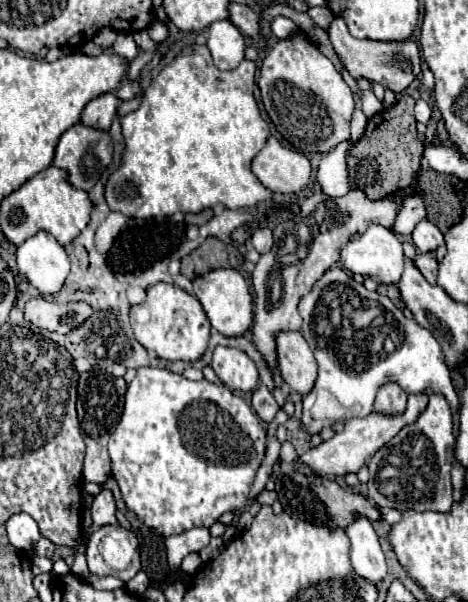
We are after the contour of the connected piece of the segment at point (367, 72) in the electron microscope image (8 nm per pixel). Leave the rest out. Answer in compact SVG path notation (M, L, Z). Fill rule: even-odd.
M334 17L328 37L334 45L338 57L346 63L346 69L352 77L366 77L368 81L378 81L384 87L390 87L394 93L402 93L420 73L420 51L412 39L408 41L370 41L356 39L350 35L342 17Z

